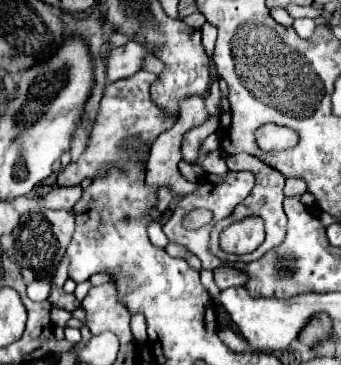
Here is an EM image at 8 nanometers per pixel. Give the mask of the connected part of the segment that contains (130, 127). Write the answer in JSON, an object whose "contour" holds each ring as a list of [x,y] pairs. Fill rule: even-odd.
{"contour":[[[138,71],[128,79],[120,79],[116,83],[110,83],[104,91],[104,97],[100,101],[100,109],[98,115],[94,119],[94,125],[90,129],[90,137],[88,137],[88,145],[86,145],[86,153],[82,153],[82,157],[74,163],[70,163],[68,167],[64,167],[58,177],[56,183],[60,187],[66,185],[78,185],[84,177],[96,177],[106,163],[112,161],[120,161],[122,153],[120,153],[120,143],[130,137],[130,135],[138,135],[142,141],[152,143],[160,133],[168,131],[170,127],[170,117],[166,117],[166,113],[162,113],[162,109],[158,109],[158,105],[154,105],[154,101],[150,99],[150,83],[156,79],[154,73],[148,71]]]}

